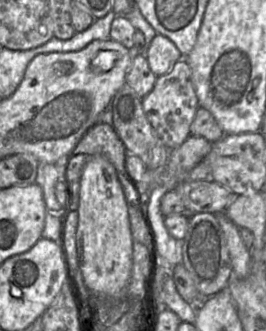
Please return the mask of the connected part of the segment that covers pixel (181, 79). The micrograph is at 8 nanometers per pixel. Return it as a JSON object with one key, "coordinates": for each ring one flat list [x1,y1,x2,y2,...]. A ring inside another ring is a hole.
{"coordinates":[[180,59,168,73,157,77,153,89,142,98,142,106,155,132,169,149,180,146,191,135,190,127,199,104,186,59]]}

